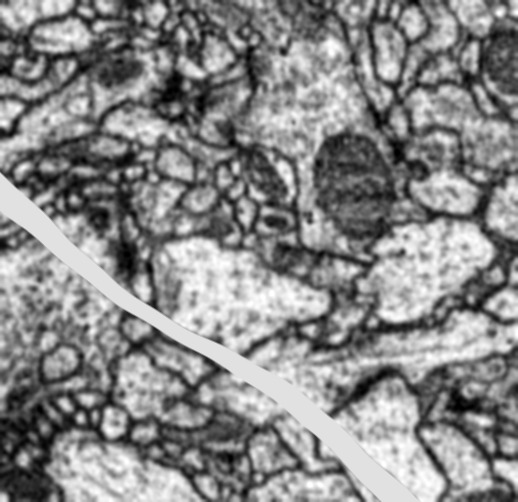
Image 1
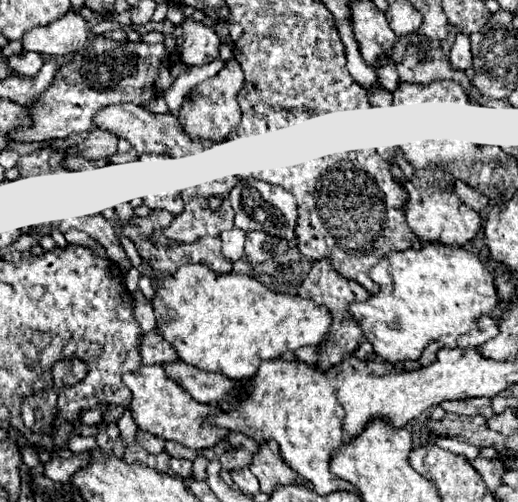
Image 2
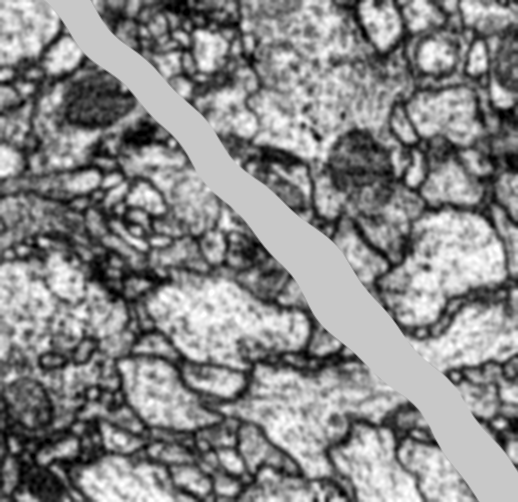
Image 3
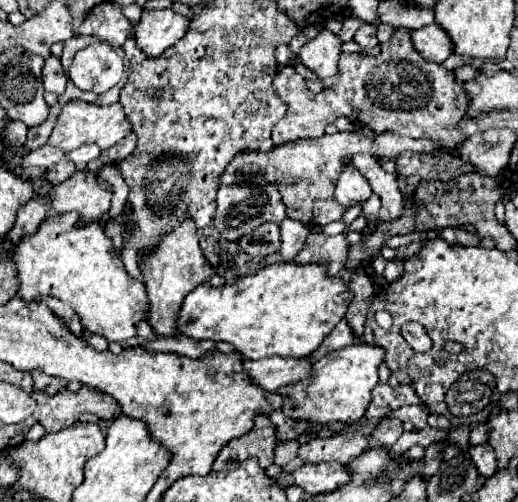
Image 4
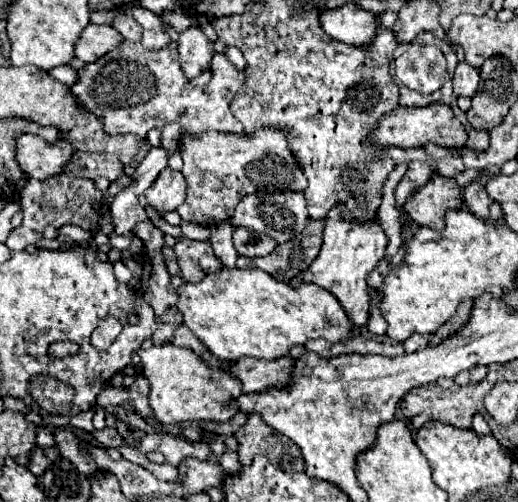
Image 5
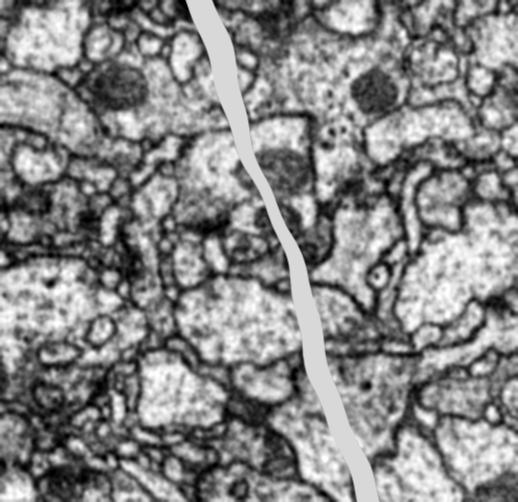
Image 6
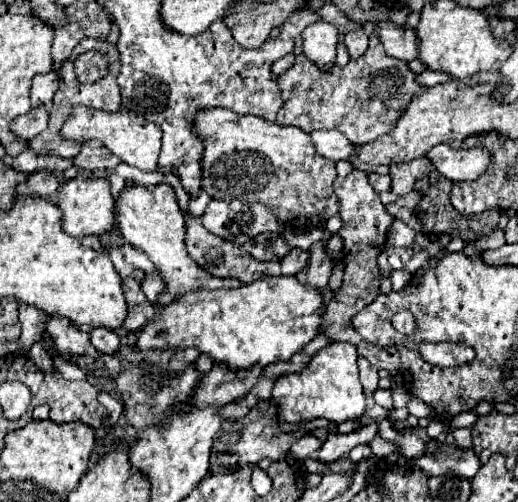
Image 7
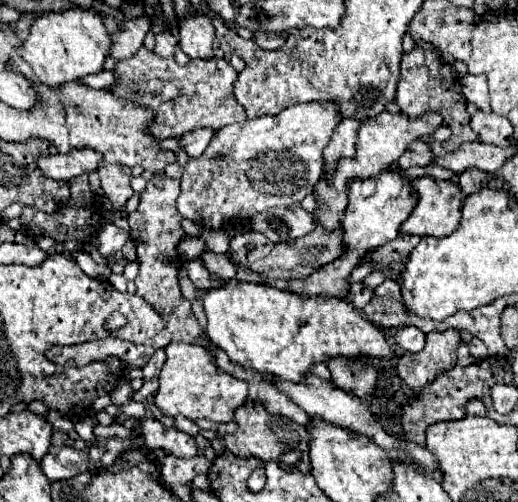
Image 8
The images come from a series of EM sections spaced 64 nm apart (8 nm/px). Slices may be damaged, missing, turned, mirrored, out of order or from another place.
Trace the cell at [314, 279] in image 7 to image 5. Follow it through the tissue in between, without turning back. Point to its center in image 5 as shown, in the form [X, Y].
[197, 259]

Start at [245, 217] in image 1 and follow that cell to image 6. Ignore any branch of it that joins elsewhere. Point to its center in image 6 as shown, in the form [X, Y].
[217, 263]

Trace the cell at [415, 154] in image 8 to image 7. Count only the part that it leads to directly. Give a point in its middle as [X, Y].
[93, 155]

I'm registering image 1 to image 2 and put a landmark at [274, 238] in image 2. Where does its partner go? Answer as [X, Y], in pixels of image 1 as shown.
[281, 215]

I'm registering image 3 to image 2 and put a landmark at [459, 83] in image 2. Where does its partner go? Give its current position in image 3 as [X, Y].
[476, 86]

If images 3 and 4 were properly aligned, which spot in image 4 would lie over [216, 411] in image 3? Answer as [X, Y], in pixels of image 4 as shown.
[292, 403]

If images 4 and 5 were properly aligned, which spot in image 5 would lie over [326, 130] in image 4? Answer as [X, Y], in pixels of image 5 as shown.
[191, 130]

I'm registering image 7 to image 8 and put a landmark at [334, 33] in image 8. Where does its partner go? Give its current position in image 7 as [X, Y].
[183, 33]

